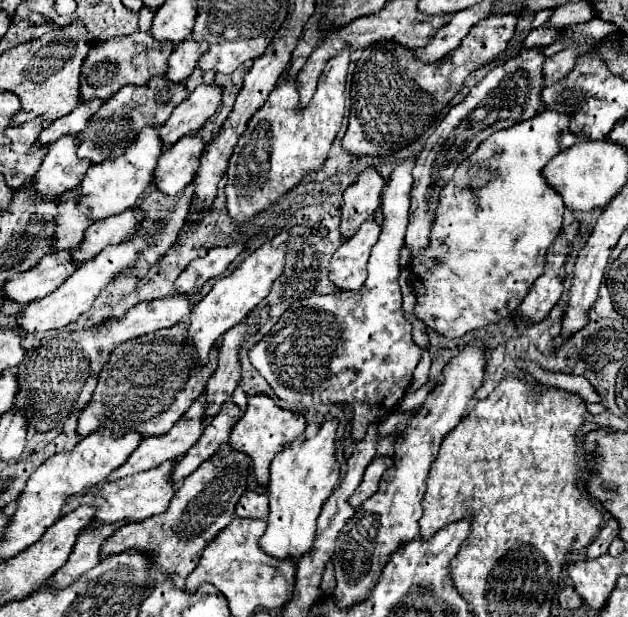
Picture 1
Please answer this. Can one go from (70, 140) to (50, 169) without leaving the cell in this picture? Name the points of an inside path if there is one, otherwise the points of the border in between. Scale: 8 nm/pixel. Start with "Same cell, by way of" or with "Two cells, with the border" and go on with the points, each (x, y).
Same cell, by way of (49, 168)

